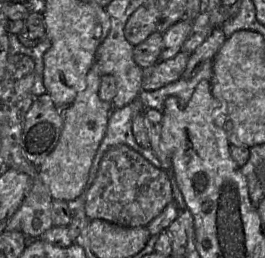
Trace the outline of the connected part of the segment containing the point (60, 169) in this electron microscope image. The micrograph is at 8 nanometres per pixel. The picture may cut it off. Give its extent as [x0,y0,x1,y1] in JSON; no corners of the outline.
[38,66,112,201]

